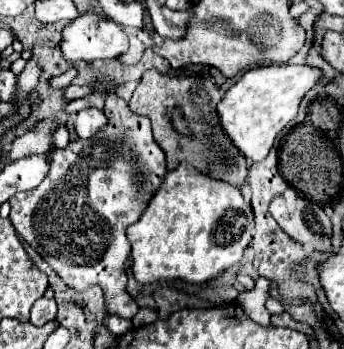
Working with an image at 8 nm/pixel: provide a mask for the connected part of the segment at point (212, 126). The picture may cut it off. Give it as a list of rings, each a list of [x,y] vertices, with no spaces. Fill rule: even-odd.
[[[149,69],[141,83],[137,85],[129,109],[135,115],[145,115],[153,123],[153,135],[159,147],[167,155],[167,169],[173,171],[181,161],[191,163],[197,167],[199,173],[227,181],[229,185],[241,189],[241,185],[247,181],[247,159],[235,149],[227,133],[221,129],[219,115],[217,115],[217,103],[223,99],[219,87],[209,79],[197,79],[197,77],[169,77],[161,75],[155,69]],[[175,109],[181,109],[185,113],[185,119],[191,127],[191,135],[181,135],[173,129],[171,115]]]

